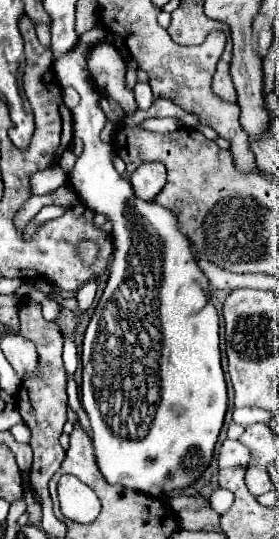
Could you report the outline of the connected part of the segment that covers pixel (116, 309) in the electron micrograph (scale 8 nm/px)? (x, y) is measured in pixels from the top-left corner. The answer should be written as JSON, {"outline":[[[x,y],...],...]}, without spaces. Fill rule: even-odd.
{"outline":[[[88,30],[82,34],[78,46],[70,54],[62,54],[52,68],[58,82],[62,86],[74,86],[82,98],[72,110],[72,120],[74,136],[84,142],[84,150],[70,172],[70,184],[86,208],[104,214],[106,220],[112,222],[114,252],[110,278],[84,334],[82,406],[92,424],[92,442],[102,476],[110,484],[122,484],[158,498],[166,492],[190,486],[202,476],[212,460],[228,406],[226,382],[220,366],[218,312],[210,300],[208,278],[198,266],[190,238],[178,226],[178,216],[156,202],[140,200],[130,180],[124,180],[116,172],[110,144],[102,144],[100,140],[106,114],[98,106],[100,96],[86,72],[86,56],[92,44],[104,38],[106,34],[102,30]],[[172,406],[182,406],[184,412],[176,416]]]}

